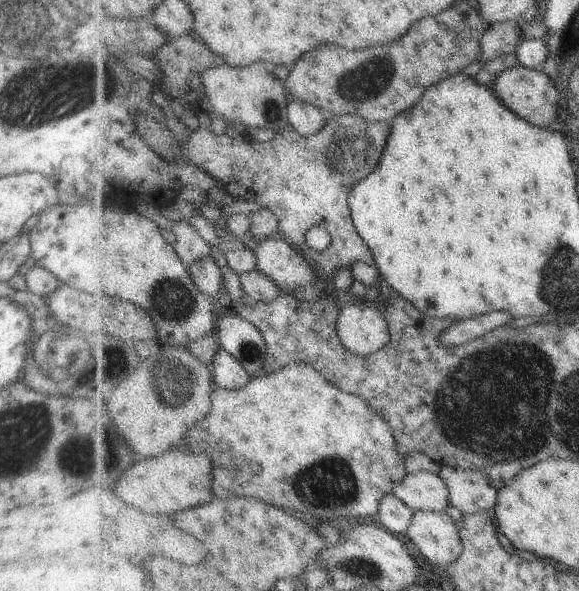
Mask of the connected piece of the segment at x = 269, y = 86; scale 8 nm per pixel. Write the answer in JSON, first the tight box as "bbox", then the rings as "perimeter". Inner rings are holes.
{"bbox":[204,63,292,133],"perimeter":[[[255,63],[250,67],[212,67],[204,73],[204,85],[207,89],[207,102],[218,114],[236,124],[248,127],[266,127],[275,133],[284,131],[290,124],[289,107],[292,102],[285,81],[279,79],[264,63]]]}

